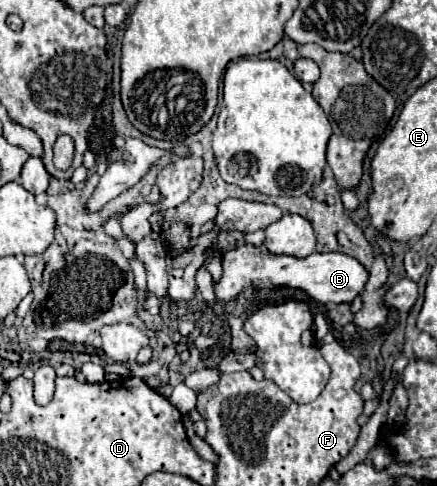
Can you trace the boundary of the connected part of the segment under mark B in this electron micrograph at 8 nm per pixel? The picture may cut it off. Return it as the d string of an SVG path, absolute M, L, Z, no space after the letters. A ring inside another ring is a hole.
M243 245L235 251L229 251L221 257L223 261L223 277L219 283L215 283L215 293L221 301L233 301L241 289L253 285L257 289L263 289L267 285L275 287L293 287L303 289L309 293L315 301L327 305L327 303L351 303L363 289L369 279L369 271L355 259L345 253L311 253L309 257L289 257L289 255L269 255L259 251L259 247Z

